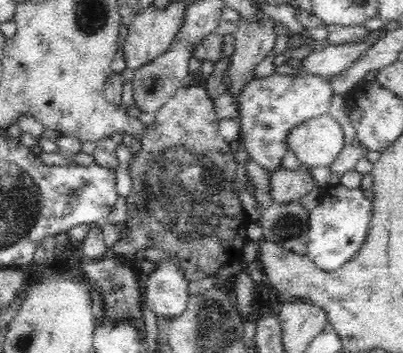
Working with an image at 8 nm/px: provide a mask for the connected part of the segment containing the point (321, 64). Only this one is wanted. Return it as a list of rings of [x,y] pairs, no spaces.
[[[381,26],[376,32],[369,32],[369,36],[361,42],[351,44],[328,44],[320,51],[313,51],[302,60],[301,72],[303,75],[317,75],[325,79],[326,76],[340,74],[352,65],[359,57],[362,57],[369,48],[380,38],[385,36],[385,26]]]

